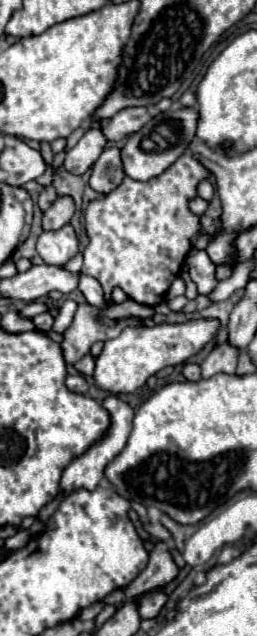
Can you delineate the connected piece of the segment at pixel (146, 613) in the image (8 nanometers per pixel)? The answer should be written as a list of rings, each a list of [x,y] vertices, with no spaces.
[[[163,589],[151,591],[151,593],[143,595],[143,599],[139,601],[139,615],[143,619],[155,619],[155,617],[159,617],[165,603],[167,603],[167,595],[163,593]]]

